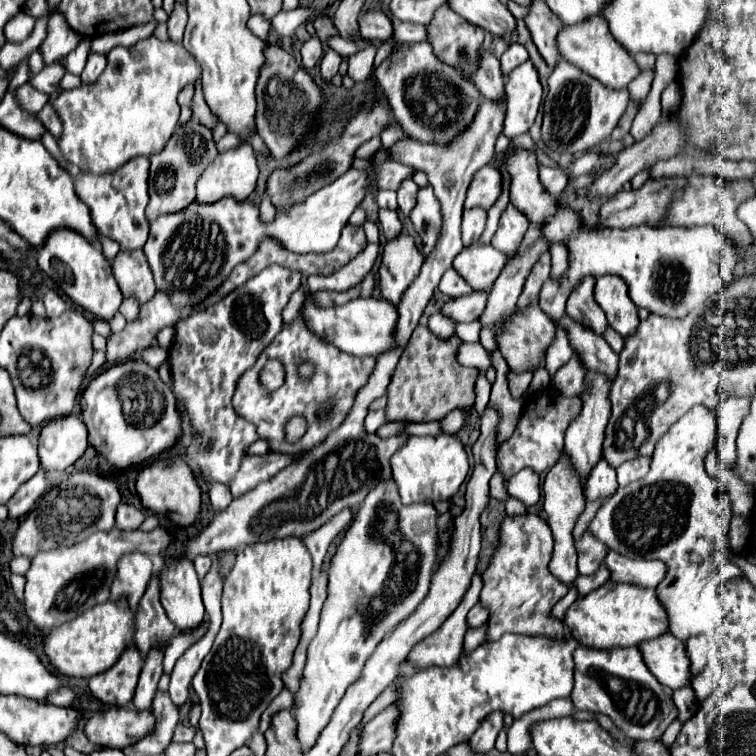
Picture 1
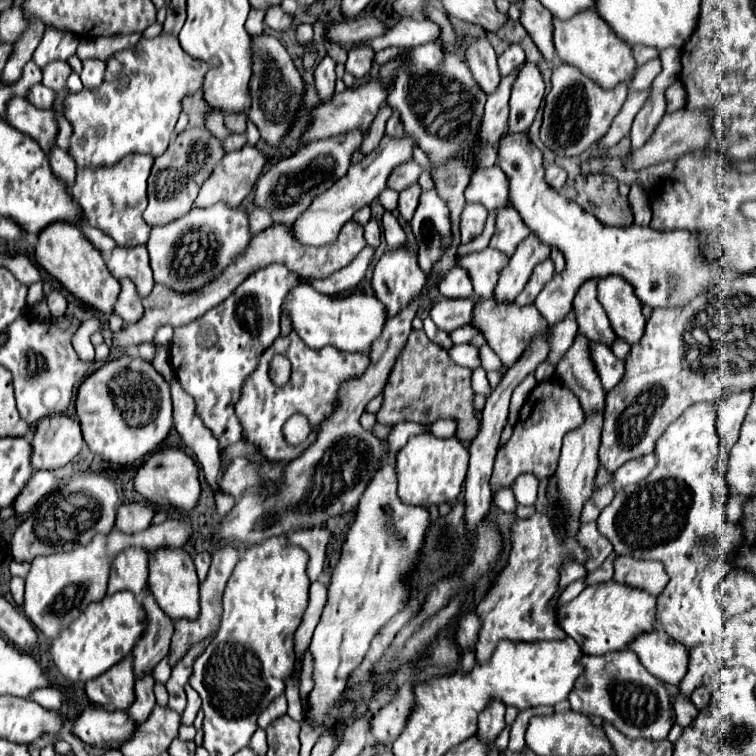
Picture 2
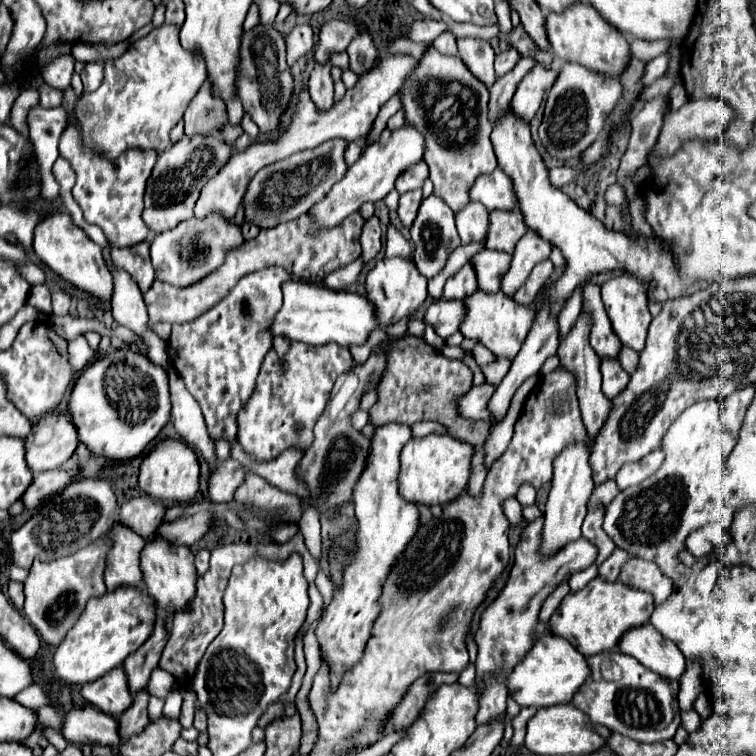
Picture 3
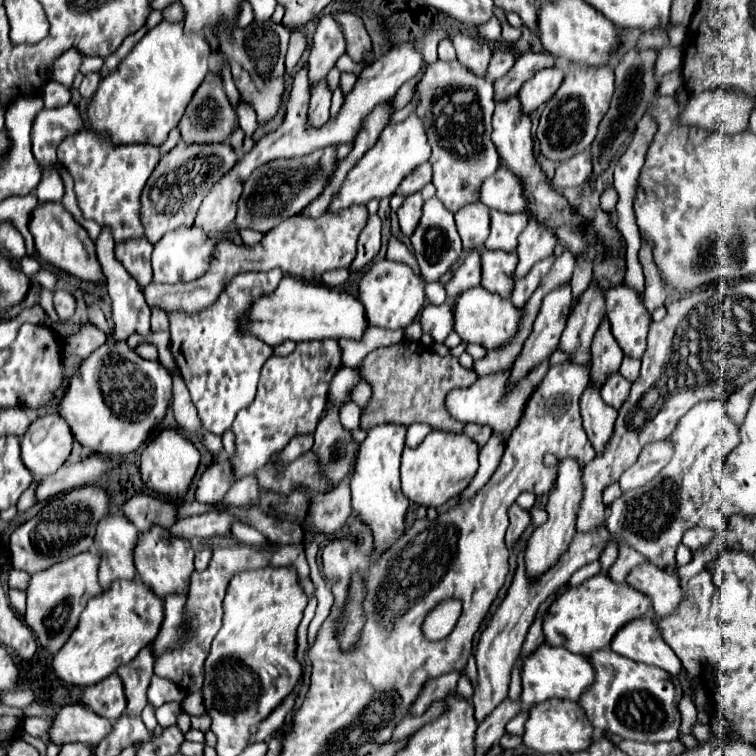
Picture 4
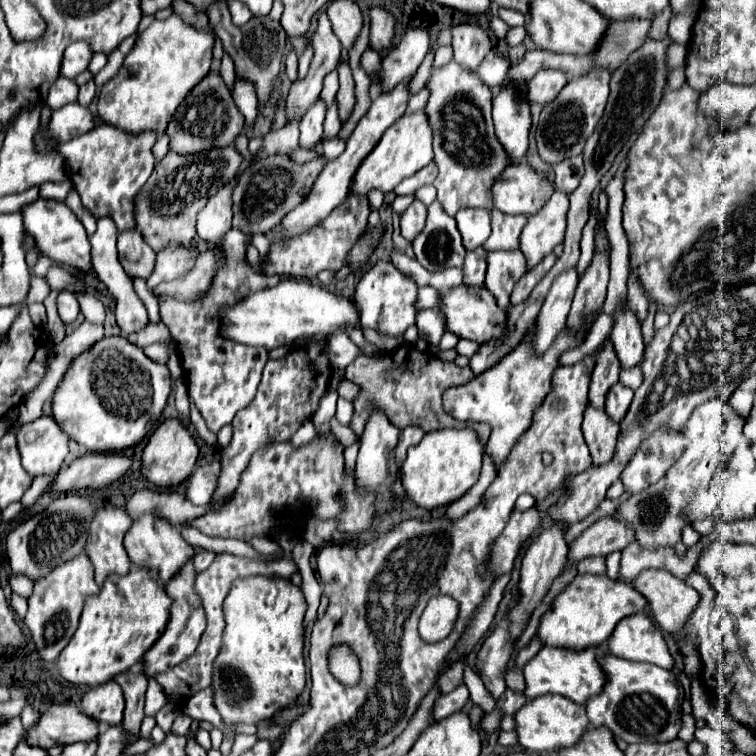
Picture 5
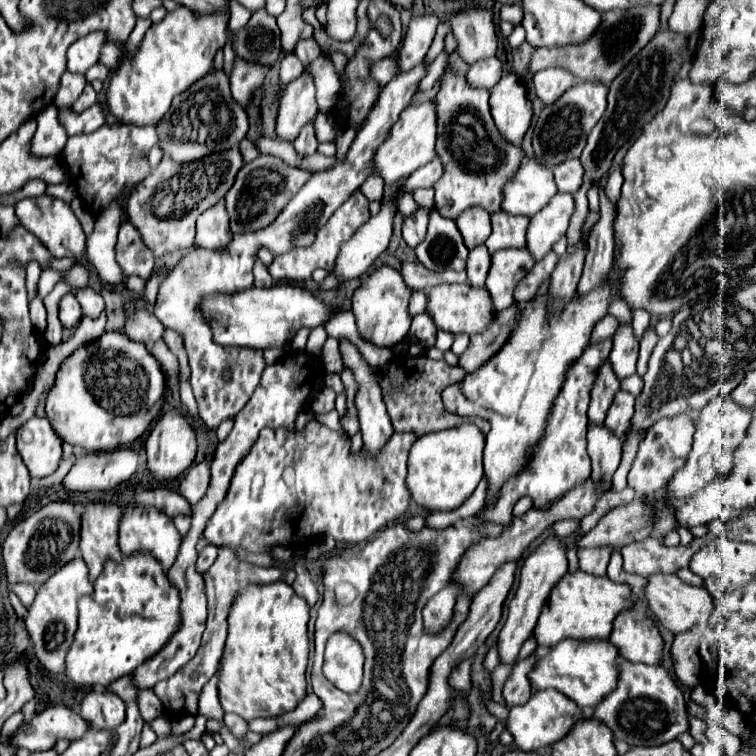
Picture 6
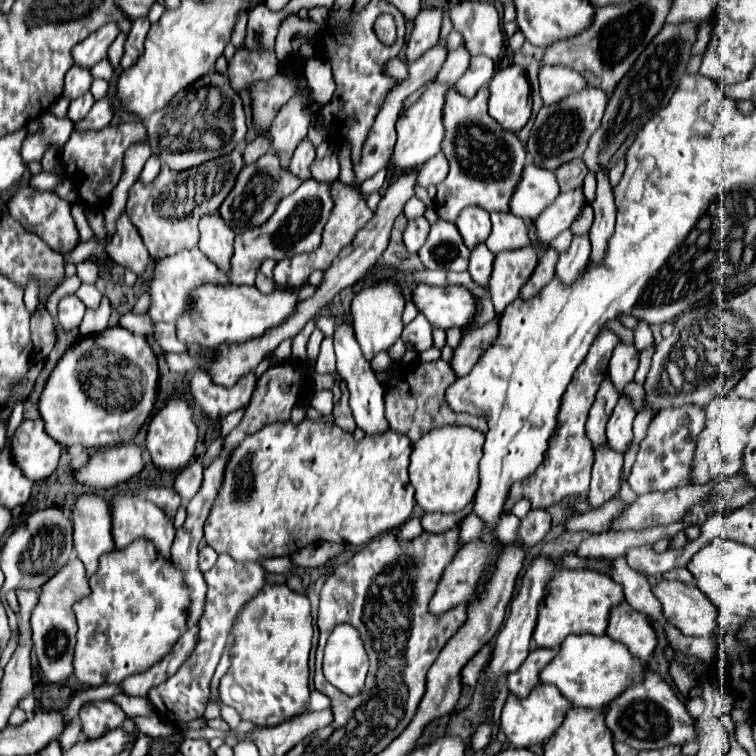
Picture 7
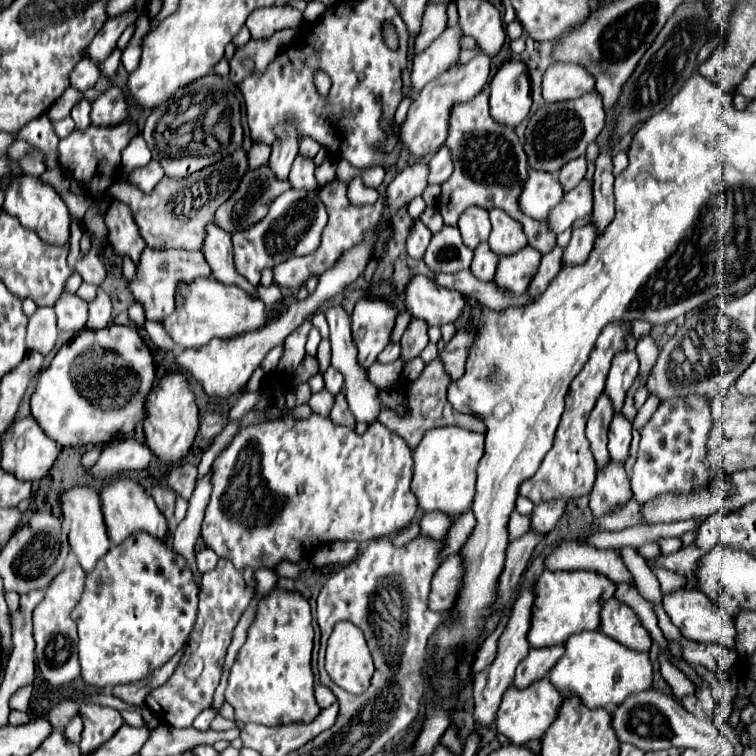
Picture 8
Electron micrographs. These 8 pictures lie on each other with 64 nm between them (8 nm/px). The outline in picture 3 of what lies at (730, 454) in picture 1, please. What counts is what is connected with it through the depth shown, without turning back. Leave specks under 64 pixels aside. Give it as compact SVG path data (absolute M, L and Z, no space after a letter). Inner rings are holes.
M748 386L730 394L726 400L722 400L722 420L724 420L724 426L732 432L732 436L738 436L738 430L742 426L744 414L752 398L754 398L754 386Z

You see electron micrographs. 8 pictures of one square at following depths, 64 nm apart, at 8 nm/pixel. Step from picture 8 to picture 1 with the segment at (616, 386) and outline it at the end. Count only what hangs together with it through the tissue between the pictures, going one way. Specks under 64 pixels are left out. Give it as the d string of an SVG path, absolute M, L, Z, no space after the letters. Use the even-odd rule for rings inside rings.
M598 276L596 278L596 302L604 310L608 324L620 336L632 336L640 324L638 306L628 296L628 286L620 276Z

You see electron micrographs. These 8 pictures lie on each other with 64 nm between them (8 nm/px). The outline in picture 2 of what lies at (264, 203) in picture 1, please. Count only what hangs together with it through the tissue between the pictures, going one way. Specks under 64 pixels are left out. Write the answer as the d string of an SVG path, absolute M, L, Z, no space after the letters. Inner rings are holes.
M254 192L247 196L242 202L241 206L245 206L249 213L250 230L253 234L266 229L273 225L270 213L266 208L256 207L252 204Z

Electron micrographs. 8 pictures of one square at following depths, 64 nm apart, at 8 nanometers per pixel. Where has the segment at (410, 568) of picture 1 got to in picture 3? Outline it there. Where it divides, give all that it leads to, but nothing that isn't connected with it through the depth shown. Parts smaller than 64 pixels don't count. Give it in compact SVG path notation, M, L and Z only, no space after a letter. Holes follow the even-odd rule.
M386 424L386 426L376 428L372 438L370 438L372 452L368 454L368 468L364 468L364 476L360 476L360 480L356 482L356 492L354 492L352 502L356 506L356 518L358 518L358 534L356 534L358 552L354 554L354 558L346 566L342 588L334 590L334 600L326 608L324 618L322 618L320 626L316 628L320 650L322 650L324 658L332 666L332 686L334 688L340 682L340 676L362 658L362 650L364 650L364 646L366 646L366 642L370 638L370 628L374 624L374 618L380 612L380 606L376 604L376 600L380 596L380 584L386 578L386 574L390 572L390 568L392 568L394 560L398 558L398 554L402 554L402 550L406 548L406 544L412 540L412 536L418 530L418 510L416 510L416 506L412 502L404 500L398 494L400 450L404 448L404 444L408 440L410 440L410 426L406 426L406 424Z

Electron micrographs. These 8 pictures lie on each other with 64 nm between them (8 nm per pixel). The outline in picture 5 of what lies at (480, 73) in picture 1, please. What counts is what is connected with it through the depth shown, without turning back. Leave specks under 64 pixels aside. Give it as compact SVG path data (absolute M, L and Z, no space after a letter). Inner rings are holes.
M462 22L452 26L452 36L454 36L452 40L454 60L468 70L476 70L478 64L494 46L486 28L472 22Z

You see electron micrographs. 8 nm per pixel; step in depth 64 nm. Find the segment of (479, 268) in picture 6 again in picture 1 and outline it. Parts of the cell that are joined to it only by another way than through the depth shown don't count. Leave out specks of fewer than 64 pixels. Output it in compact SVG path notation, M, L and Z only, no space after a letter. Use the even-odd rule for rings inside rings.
M450 268L450 270L442 276L438 288L440 288L442 294L446 294L446 296L450 296L450 298L466 296L466 294L472 292L472 288L468 286L468 282L466 282L454 268Z

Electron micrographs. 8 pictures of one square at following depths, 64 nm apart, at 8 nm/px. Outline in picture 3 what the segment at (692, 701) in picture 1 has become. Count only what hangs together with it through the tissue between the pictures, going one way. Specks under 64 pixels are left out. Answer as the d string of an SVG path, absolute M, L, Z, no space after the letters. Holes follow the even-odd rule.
M692 710L692 712L682 712L682 726L692 734L692 732L698 732L700 730L700 718L698 714Z

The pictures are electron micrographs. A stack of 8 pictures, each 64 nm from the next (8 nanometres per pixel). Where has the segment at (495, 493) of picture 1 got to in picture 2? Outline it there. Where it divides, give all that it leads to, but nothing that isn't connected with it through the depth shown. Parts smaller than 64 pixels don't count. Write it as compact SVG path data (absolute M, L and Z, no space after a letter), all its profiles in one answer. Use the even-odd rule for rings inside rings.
M502 488L502 490L498 490L496 496L494 496L494 502L496 502L496 506L498 506L502 512L506 512L506 514L514 514L516 508L518 508L516 498L512 496L510 488Z

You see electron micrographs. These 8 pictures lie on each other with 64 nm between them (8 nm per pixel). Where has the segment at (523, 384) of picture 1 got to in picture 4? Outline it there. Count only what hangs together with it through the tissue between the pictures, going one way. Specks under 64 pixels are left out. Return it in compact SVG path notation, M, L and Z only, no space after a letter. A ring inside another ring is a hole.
M492 434L488 444L480 450L480 468L478 468L474 480L470 482L470 486L462 492L462 496L458 500L472 500L472 496L476 496L478 488L482 488L482 484L488 482L492 478L492 472L498 468L502 452L504 452L504 448L500 446L500 440Z

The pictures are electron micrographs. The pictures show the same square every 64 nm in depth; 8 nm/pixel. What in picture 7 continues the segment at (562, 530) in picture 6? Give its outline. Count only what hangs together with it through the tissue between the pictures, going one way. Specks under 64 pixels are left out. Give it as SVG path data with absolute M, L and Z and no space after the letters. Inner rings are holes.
M610 500L598 510L590 510L586 514L582 514L582 516L570 518L566 522L566 530L572 530L572 532L588 530L592 534L606 532L606 526L612 526L612 516L618 516L620 508L628 508L628 502L624 502L624 500Z

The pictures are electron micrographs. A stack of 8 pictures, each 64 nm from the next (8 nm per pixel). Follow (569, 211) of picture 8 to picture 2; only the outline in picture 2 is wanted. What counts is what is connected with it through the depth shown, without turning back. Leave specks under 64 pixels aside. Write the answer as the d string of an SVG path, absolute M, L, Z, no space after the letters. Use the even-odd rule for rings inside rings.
M534 234L526 236L514 256L510 258L510 264L504 268L504 272L500 274L498 286L494 290L494 298L500 300L508 300L514 302L514 298L522 292L522 288L526 286L534 266L542 260L546 260L550 256L550 246L546 246L544 242L540 242Z

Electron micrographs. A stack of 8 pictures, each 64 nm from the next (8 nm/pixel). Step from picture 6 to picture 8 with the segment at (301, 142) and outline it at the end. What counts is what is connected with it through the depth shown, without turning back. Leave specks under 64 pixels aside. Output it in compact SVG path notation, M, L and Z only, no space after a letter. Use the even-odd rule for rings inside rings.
M296 156L288 182L292 184L292 190L316 190L318 182L314 178L314 164L312 160Z

